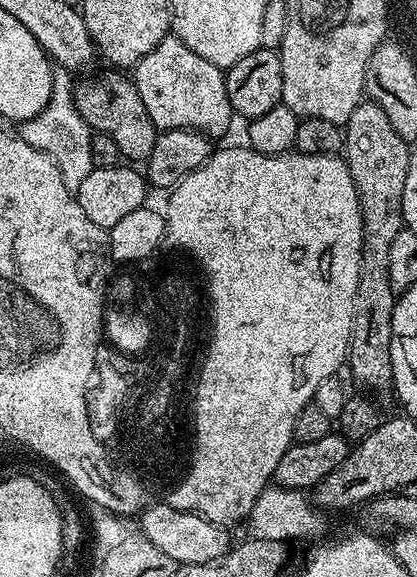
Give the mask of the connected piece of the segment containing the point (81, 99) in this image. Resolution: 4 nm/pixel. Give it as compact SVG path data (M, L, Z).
M107 75L104 79L85 81L77 89L74 88L73 98L84 121L94 132L110 135L119 146L122 158L130 162L148 160L159 131L151 123L143 99L130 78Z

